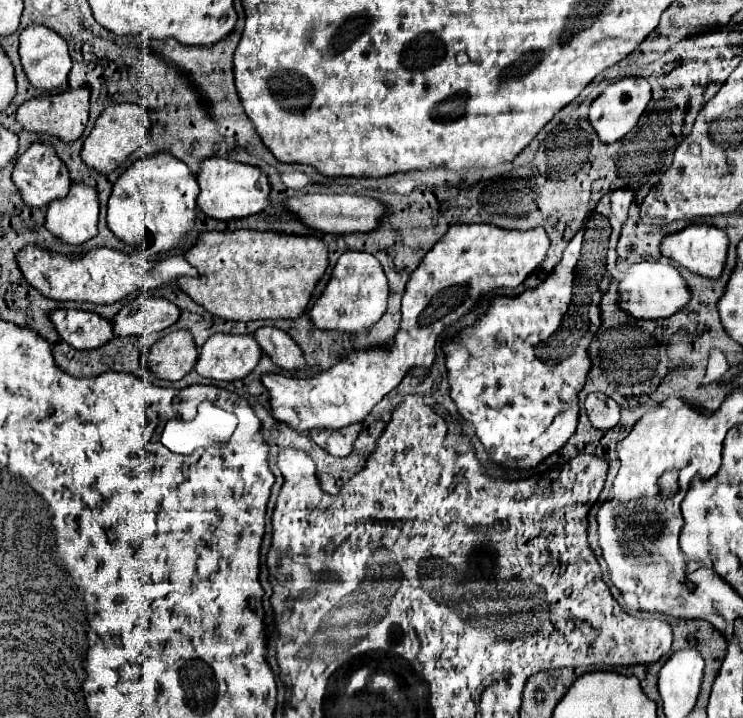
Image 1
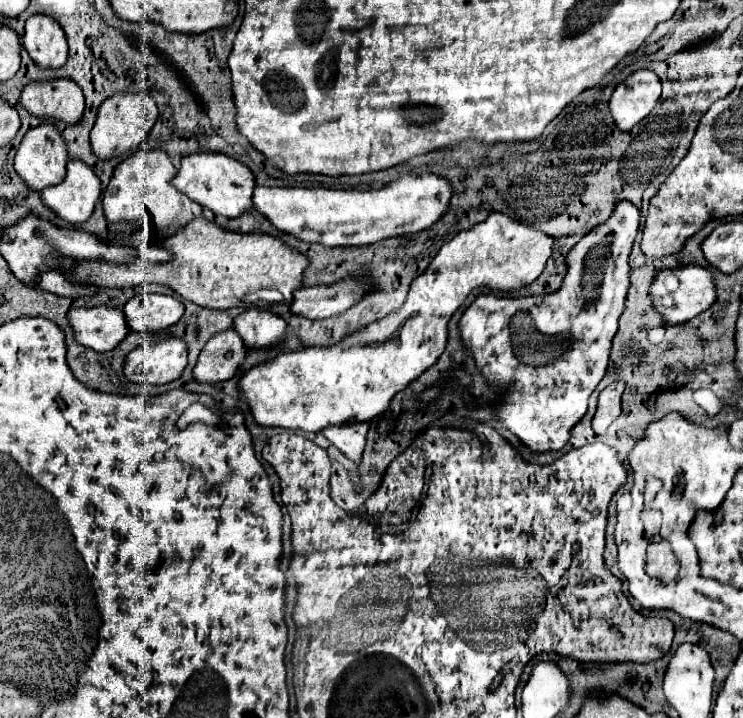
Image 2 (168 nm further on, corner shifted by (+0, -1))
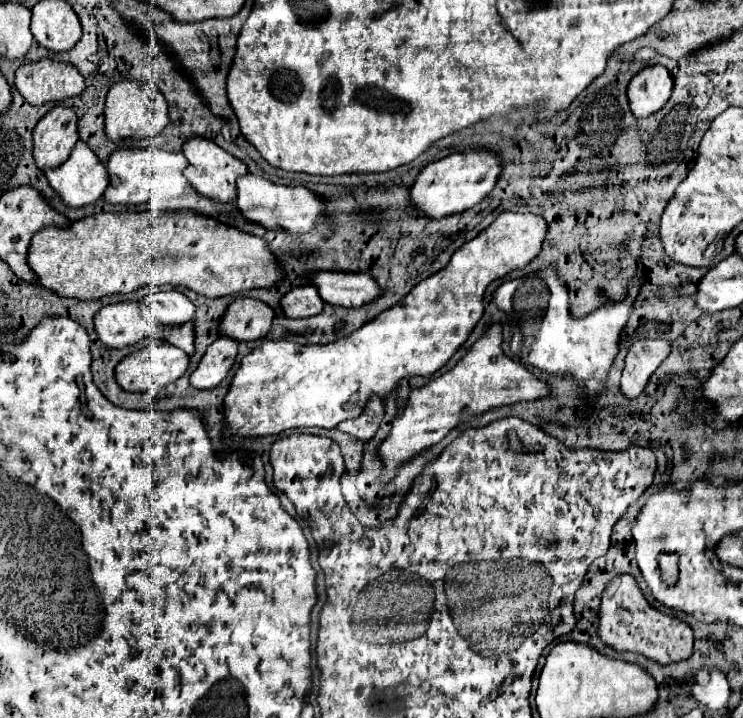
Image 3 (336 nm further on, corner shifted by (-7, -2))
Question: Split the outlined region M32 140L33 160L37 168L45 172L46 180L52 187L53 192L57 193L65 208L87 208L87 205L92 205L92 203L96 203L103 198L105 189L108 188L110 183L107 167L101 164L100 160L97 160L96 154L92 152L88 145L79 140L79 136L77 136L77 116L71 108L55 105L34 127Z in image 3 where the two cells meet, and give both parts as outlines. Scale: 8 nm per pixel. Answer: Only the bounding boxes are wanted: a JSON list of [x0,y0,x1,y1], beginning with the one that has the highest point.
[[32,105,79,170],[45,140,110,209]]

